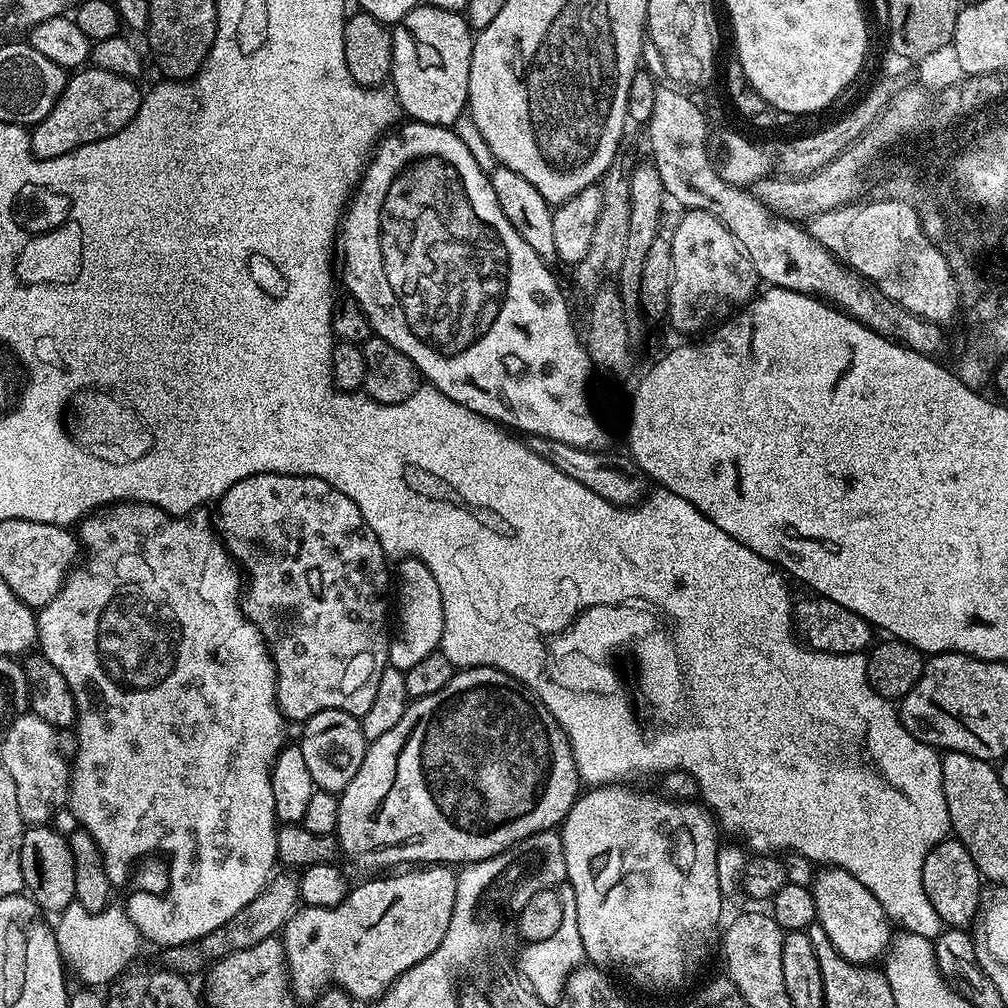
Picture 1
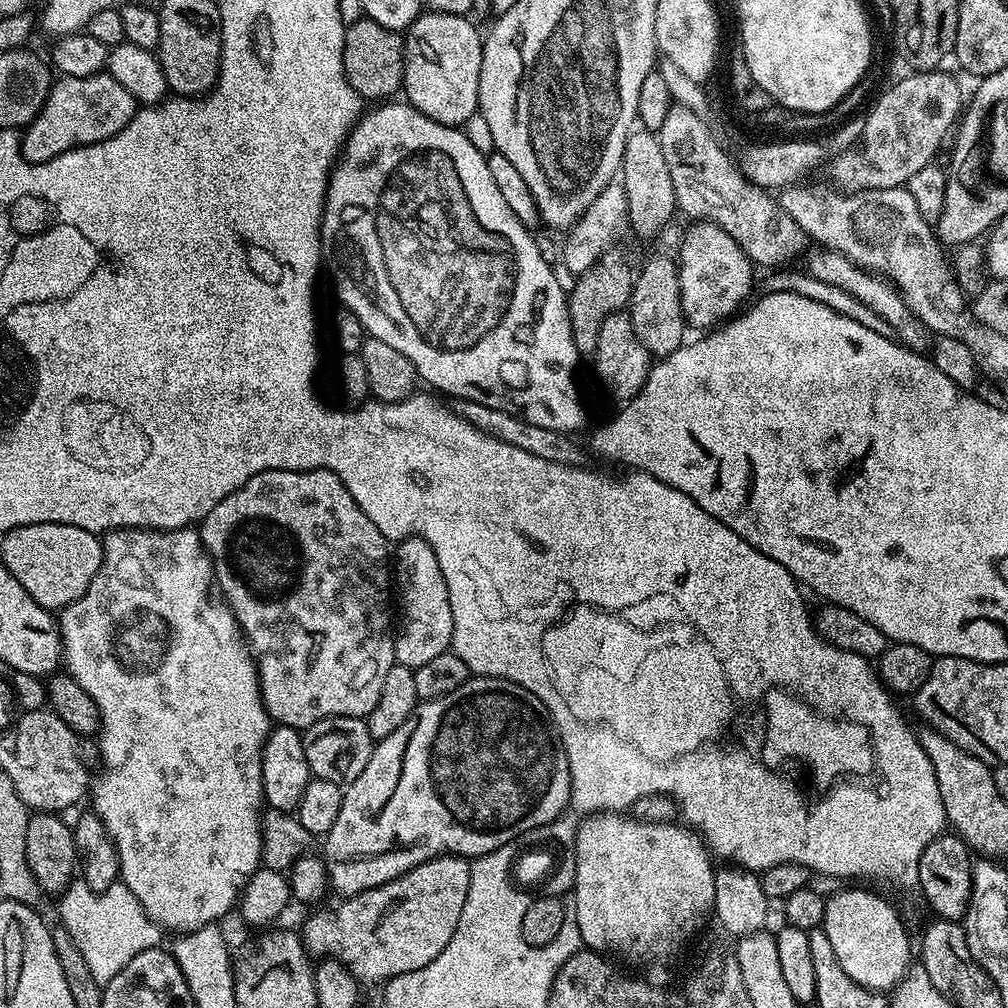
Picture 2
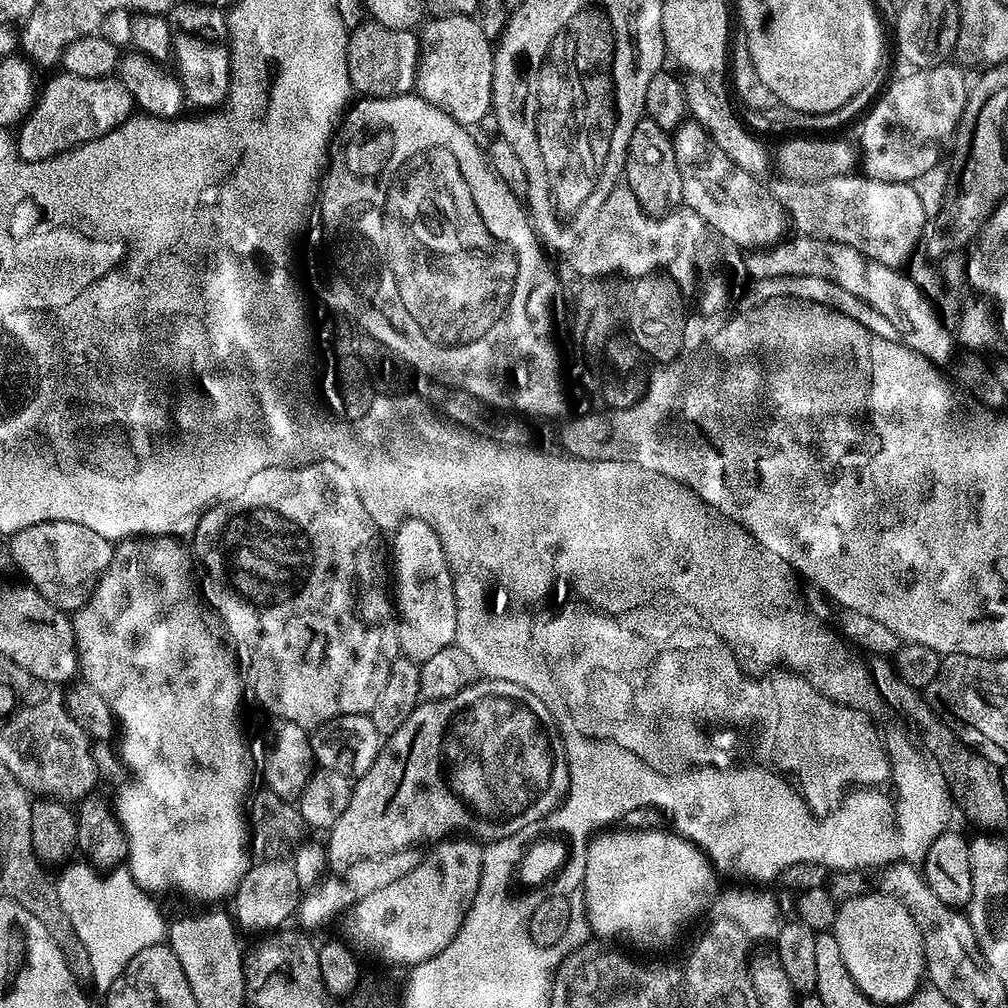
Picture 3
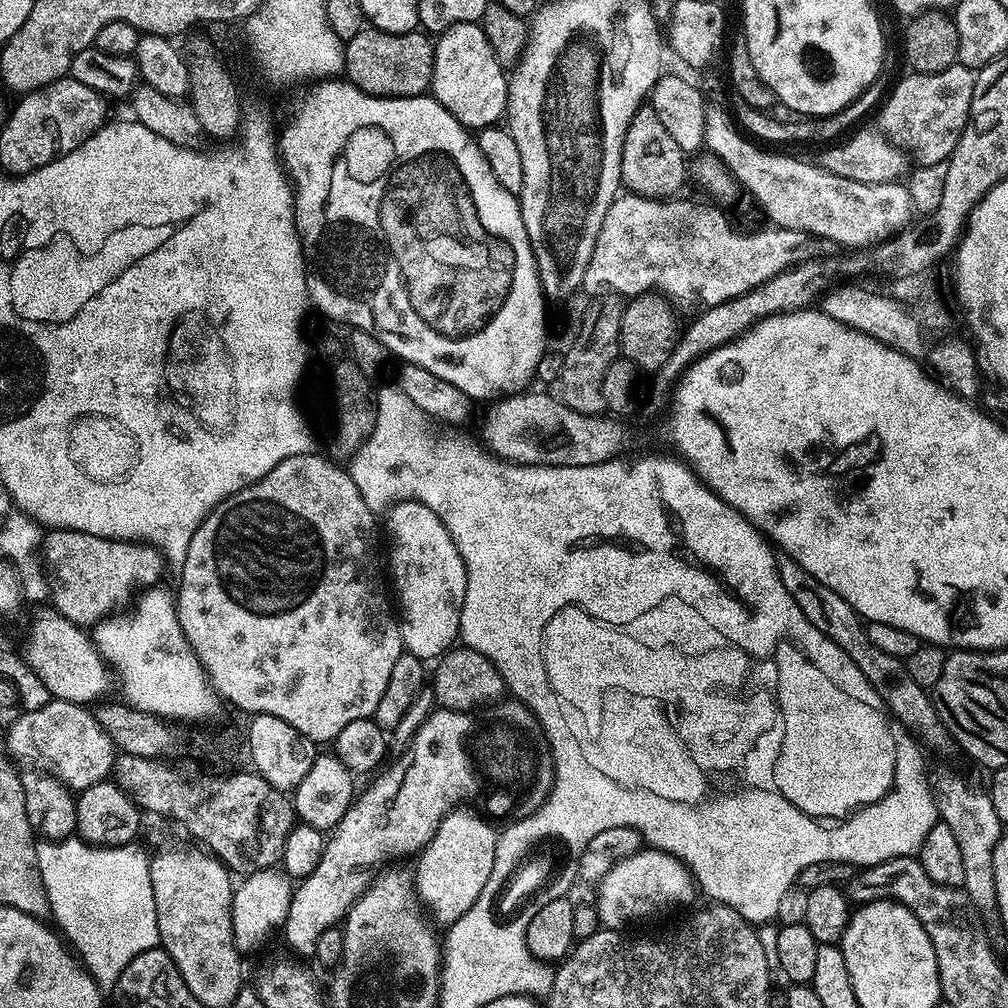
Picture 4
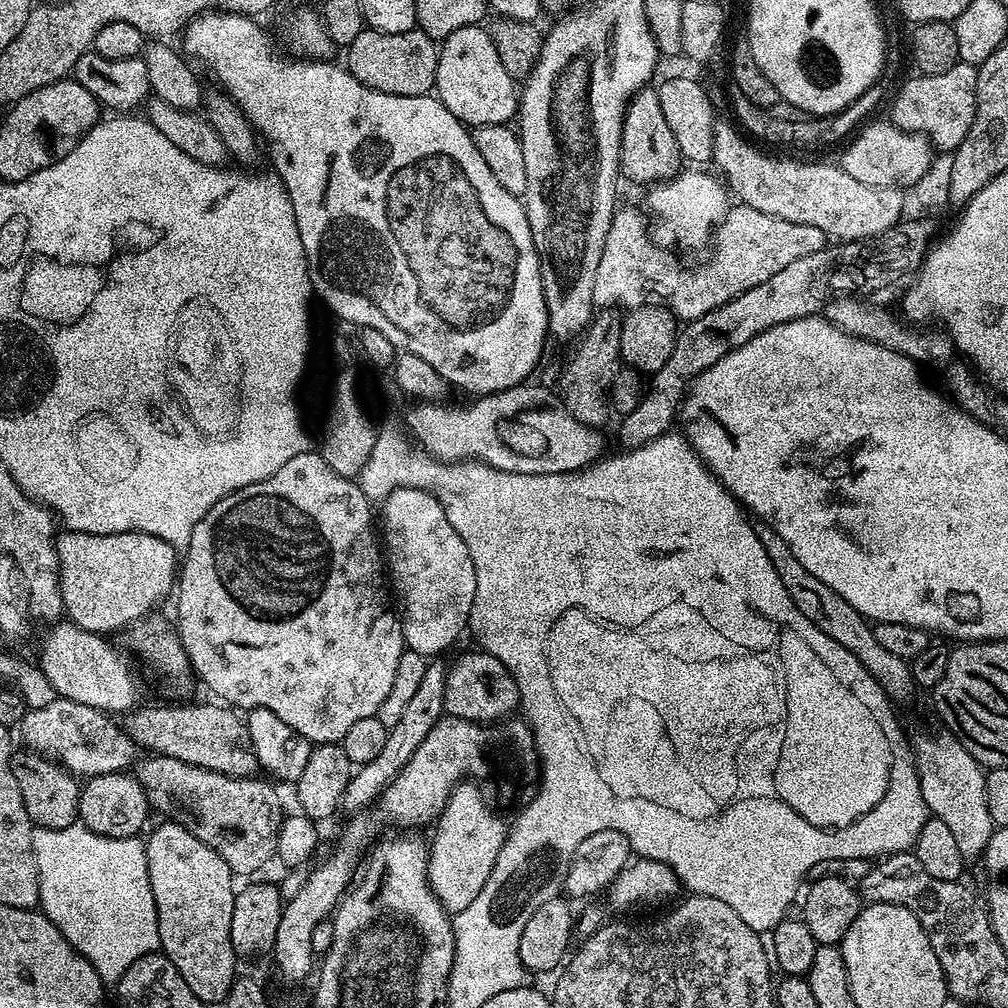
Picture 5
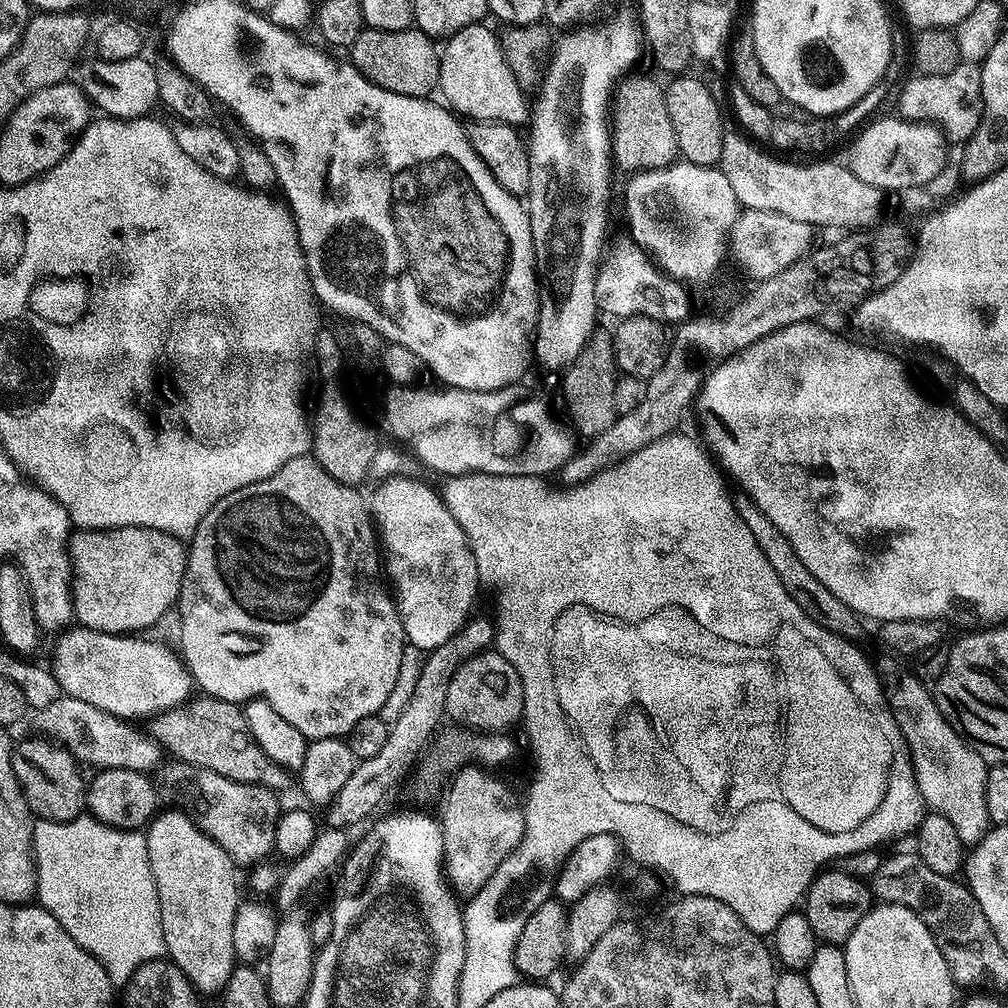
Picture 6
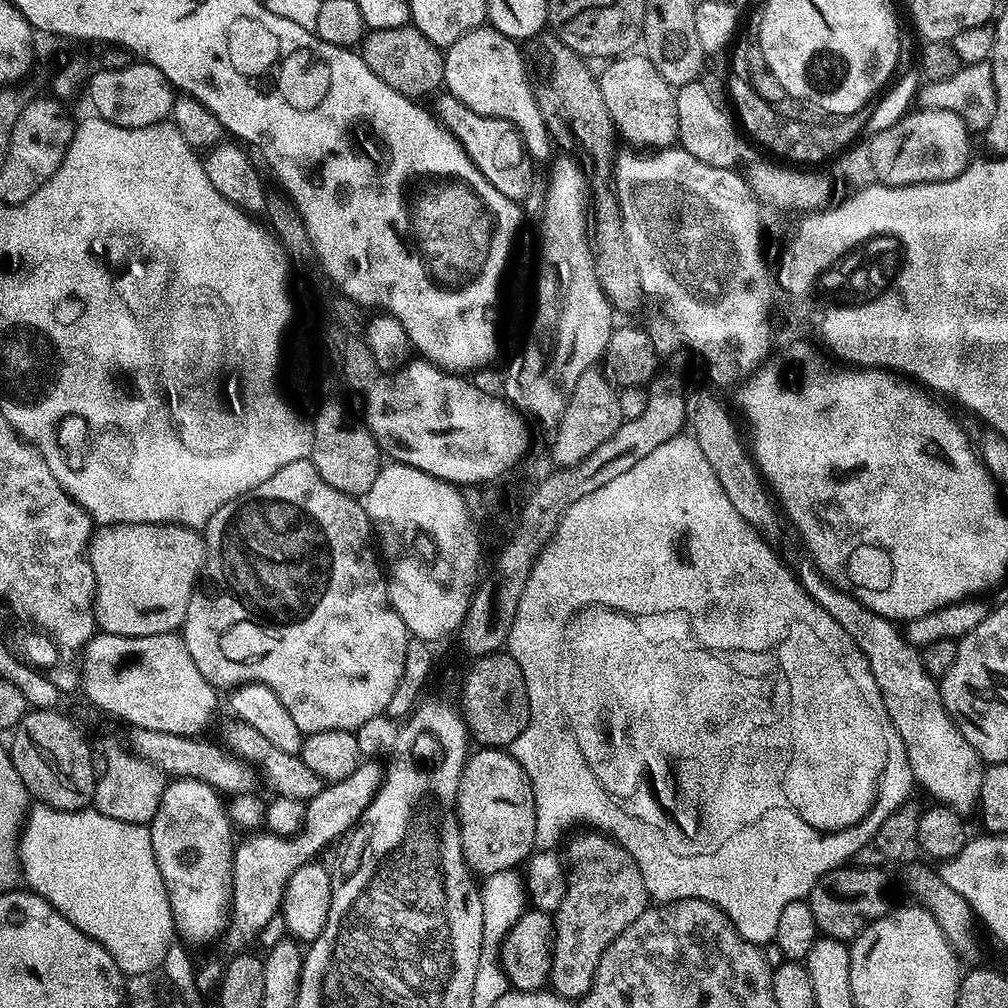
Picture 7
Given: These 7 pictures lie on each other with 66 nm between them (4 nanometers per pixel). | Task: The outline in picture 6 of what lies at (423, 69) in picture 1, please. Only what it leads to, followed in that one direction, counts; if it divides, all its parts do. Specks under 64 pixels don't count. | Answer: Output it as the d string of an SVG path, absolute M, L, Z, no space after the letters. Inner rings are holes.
M487 23L471 24L458 34L447 37L445 46L440 52L440 87L439 91L444 92L447 107L453 113L461 117L468 116L469 121L474 120L497 120L503 124L513 126L527 125L530 120L530 104L524 101L525 89L514 78L510 66L504 57L504 51L500 45L500 36L494 34L487 28Z

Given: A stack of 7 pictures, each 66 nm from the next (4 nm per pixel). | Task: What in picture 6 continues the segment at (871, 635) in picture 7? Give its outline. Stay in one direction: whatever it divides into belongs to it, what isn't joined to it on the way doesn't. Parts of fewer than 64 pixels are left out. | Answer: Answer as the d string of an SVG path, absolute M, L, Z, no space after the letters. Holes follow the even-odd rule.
M890 669L883 673L882 688L896 725L910 745L914 778L925 805L954 825L965 846L977 844L990 830L984 797L989 765L946 722L936 705L933 689L918 679L915 671Z

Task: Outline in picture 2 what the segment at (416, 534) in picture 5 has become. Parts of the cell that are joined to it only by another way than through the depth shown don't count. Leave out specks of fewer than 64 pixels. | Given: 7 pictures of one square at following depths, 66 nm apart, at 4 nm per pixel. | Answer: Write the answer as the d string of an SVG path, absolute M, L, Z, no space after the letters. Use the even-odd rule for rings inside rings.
M411 535L399 541L394 552L394 580L400 583L400 604L404 607L404 621L399 621L396 641L396 663L415 670L418 666L426 666L426 662L438 658L438 654L449 651L452 643L452 631L454 630L454 618L452 617L452 594L448 591L448 583L442 574L442 566L438 564L438 558L434 550L424 541L423 536Z

